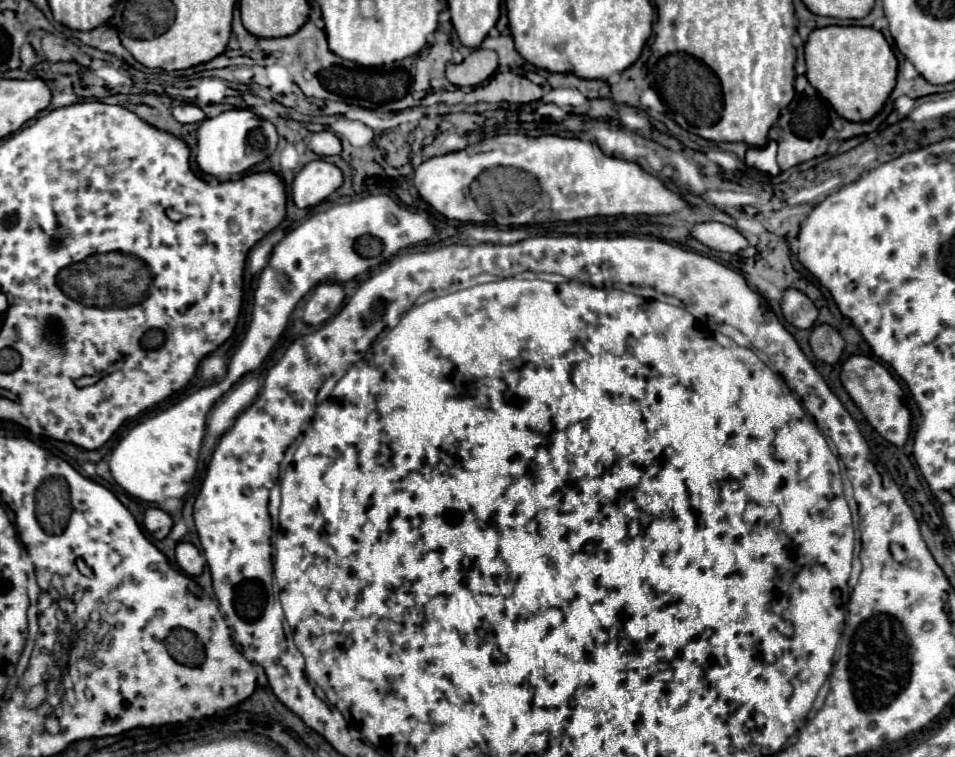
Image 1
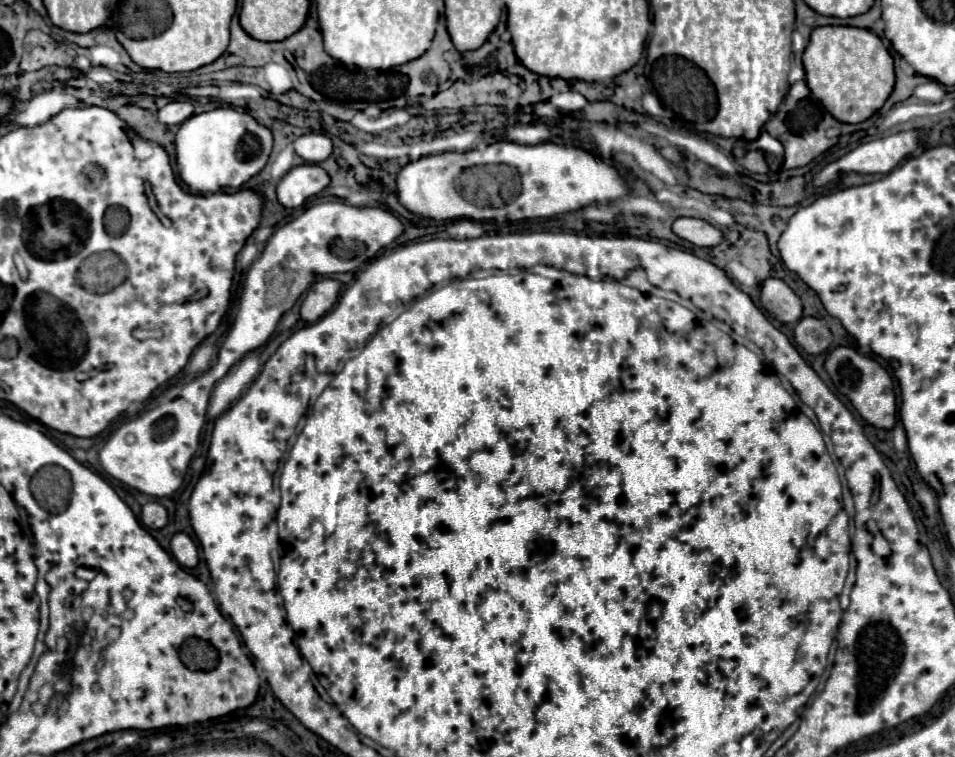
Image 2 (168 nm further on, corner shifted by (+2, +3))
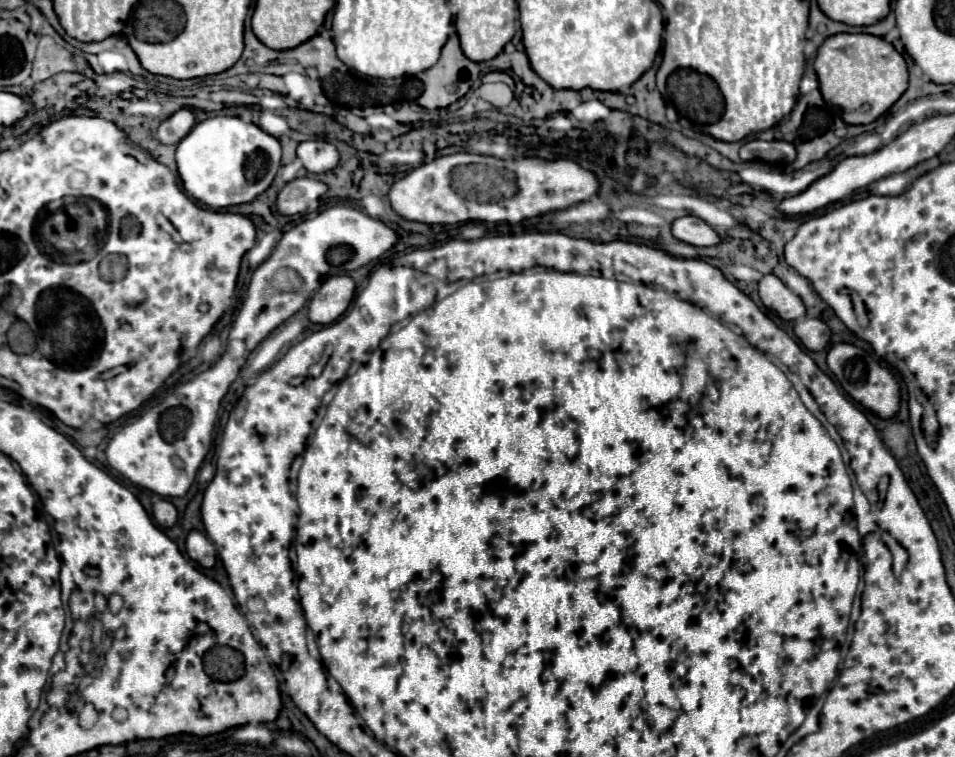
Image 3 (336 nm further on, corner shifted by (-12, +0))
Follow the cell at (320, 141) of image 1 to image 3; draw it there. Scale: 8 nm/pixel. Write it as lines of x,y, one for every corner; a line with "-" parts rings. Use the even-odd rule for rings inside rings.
306,140
306,142
298,144
296,156
308,172
324,174
324,172
336,168
340,154
338,154
336,146
326,140

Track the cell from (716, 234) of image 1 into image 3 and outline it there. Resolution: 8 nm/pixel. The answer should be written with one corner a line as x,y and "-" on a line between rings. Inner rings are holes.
682,216
672,222
674,238
692,246
714,246
720,242
718,234
698,216

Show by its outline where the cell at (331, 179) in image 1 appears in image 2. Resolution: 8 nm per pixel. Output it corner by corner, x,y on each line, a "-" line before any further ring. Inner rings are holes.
302,163
290,169
276,187
278,201
284,207
300,207
308,199
316,197
330,183
328,173
314,163

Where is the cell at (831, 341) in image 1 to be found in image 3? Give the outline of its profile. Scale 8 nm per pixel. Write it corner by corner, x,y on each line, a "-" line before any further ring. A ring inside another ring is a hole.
800,318
796,320
794,334
808,350
824,350
830,342
830,328
818,318

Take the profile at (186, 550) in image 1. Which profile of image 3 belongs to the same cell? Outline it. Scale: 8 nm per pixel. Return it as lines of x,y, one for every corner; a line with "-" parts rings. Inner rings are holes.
192,530
188,534
188,538
186,538
186,552
188,552
188,556
194,562
198,562
204,568
212,568
216,564
216,548
198,530

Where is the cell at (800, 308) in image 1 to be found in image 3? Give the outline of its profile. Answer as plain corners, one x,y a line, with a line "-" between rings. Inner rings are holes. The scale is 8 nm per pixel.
766,274
762,276
762,280
758,282
758,296
762,300
762,304
776,312
782,320
798,320
806,314
806,308
800,300
800,296
796,296
792,290
788,290
784,286
784,282
780,278
776,278
774,274

